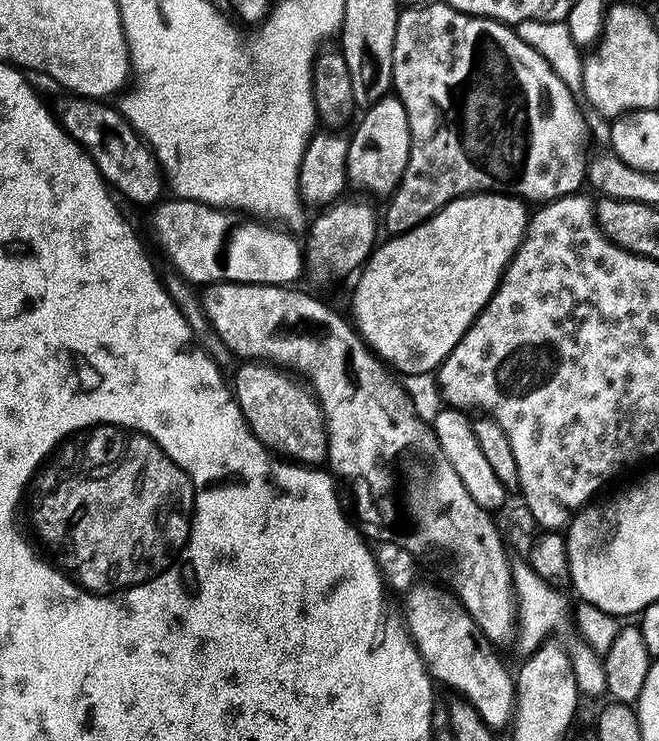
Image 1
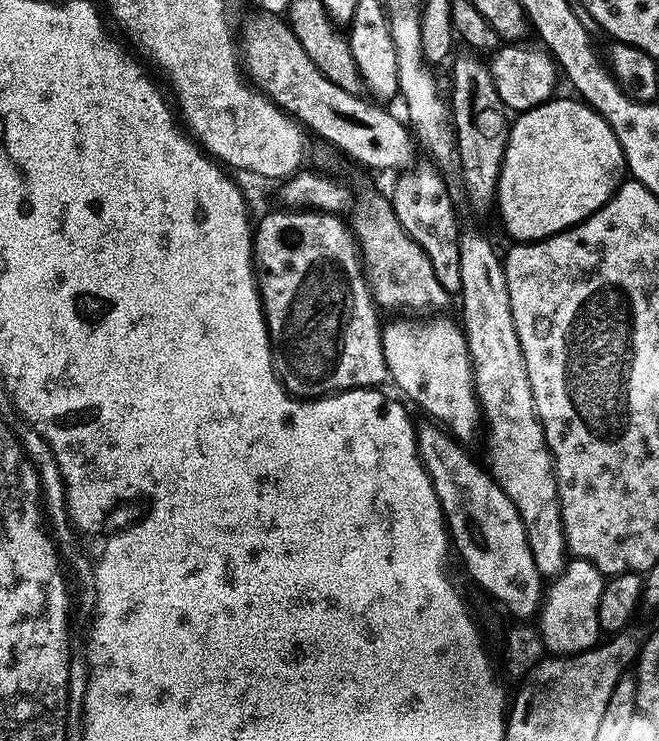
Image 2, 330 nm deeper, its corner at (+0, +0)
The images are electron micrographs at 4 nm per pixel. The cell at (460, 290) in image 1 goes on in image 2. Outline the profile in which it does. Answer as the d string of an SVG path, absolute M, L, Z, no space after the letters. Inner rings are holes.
M560 99L517 115L508 139L498 213L516 242L548 240L589 220L612 201L626 176L624 151L612 127L579 99Z

